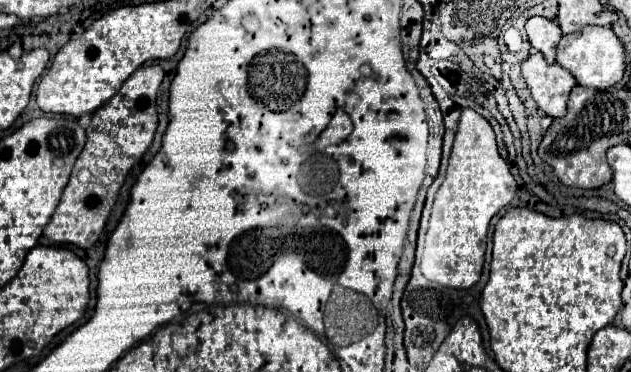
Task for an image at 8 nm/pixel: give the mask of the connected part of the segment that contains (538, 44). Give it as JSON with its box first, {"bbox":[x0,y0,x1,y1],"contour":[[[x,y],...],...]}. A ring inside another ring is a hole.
{"bbox":[525,16,561,64],"contour":[[[531,16],[525,24],[529,42],[535,50],[539,50],[545,56],[547,64],[555,62],[555,48],[561,40],[561,28],[555,20],[547,20],[543,16]]]}

